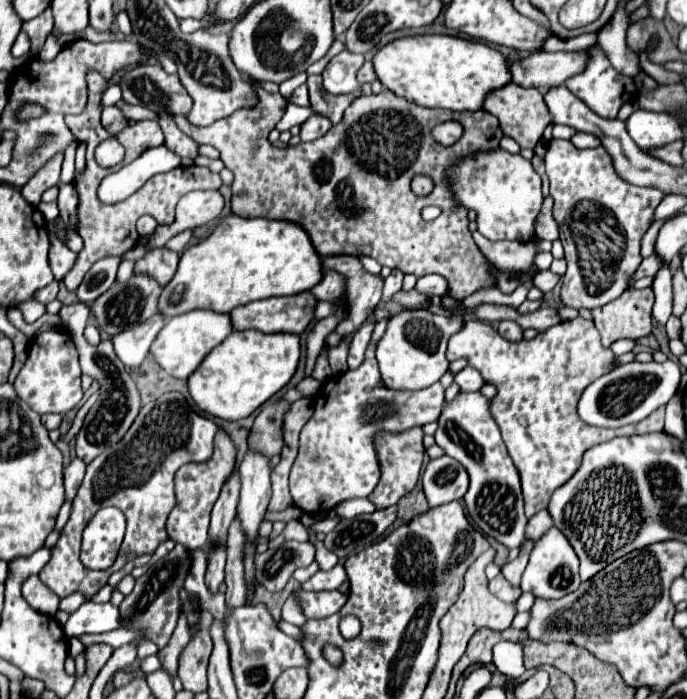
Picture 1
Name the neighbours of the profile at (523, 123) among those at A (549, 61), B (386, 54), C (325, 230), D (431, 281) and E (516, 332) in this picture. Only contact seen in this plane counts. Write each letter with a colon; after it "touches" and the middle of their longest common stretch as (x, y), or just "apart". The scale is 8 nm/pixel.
A: touches (526, 87)
B: touches (494, 91)
C: touches (496, 118)
D: apart
E: apart

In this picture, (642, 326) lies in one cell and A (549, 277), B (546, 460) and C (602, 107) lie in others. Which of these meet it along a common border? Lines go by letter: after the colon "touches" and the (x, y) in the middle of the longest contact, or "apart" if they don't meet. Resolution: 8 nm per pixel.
A: apart
B: touches (599, 335)
C: apart

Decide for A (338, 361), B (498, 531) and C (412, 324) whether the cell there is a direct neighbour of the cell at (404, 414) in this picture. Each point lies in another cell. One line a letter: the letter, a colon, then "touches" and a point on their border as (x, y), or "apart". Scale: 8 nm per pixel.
A: touches (341, 373)
B: touches (441, 412)
C: touches (380, 373)

